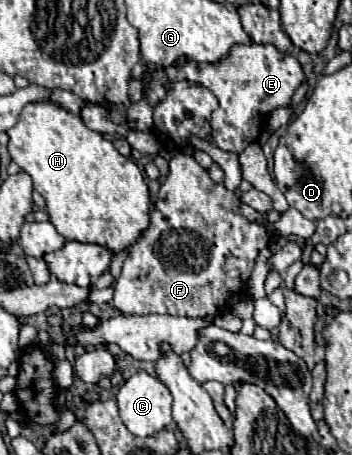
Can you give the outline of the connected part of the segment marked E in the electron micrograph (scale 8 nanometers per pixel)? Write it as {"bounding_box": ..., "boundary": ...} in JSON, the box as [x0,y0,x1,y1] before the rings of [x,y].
{"bounding_box":[149,44,305,152],"boundary":[[[237,44],[231,48],[229,56],[223,58],[217,64],[193,64],[185,62],[181,66],[171,66],[165,70],[159,70],[149,80],[149,102],[157,104],[165,98],[165,82],[169,80],[191,80],[205,88],[209,88],[217,100],[219,108],[211,116],[211,128],[213,128],[213,144],[227,152],[243,152],[251,142],[259,140],[261,128],[265,126],[265,120],[275,108],[287,106],[291,102],[293,92],[301,86],[305,80],[303,68],[299,60],[293,54],[283,54],[271,44]]]}

